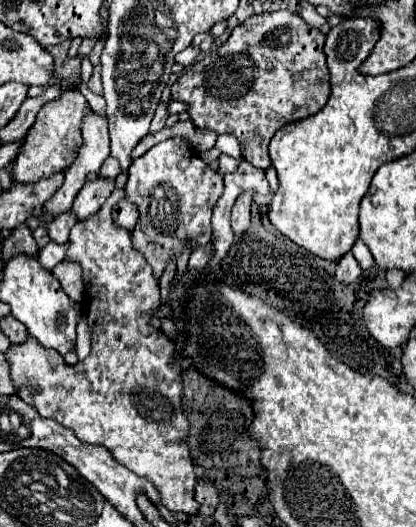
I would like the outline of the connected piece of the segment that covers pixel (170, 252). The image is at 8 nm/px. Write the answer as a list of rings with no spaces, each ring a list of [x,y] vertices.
[[[182,136],[152,146],[144,156],[134,160],[132,166],[136,166],[136,206],[140,210],[134,248],[146,256],[148,264],[154,268],[154,276],[160,278],[168,258],[176,258],[186,240],[192,238],[194,248],[198,244],[208,244],[212,236],[212,208],[224,184],[222,176],[210,170]]]

